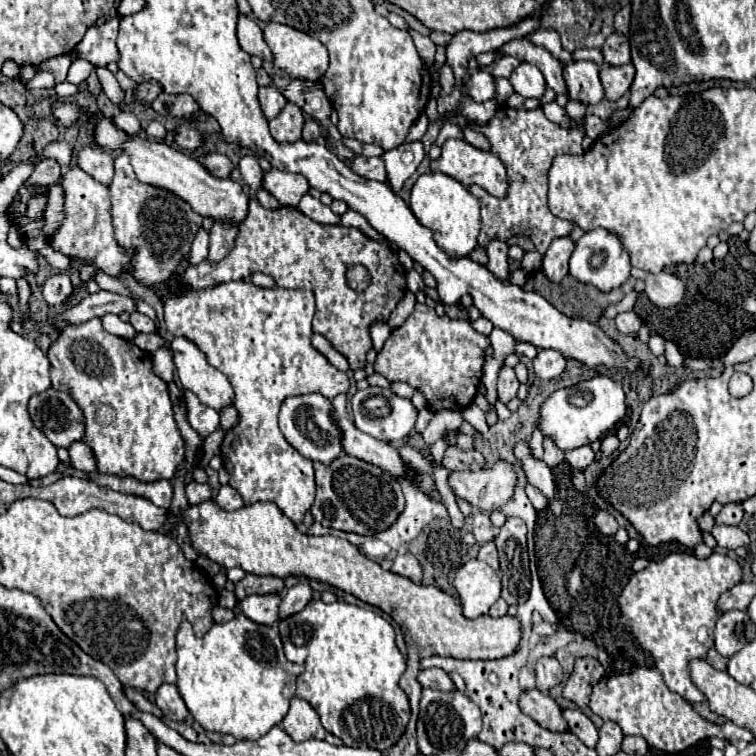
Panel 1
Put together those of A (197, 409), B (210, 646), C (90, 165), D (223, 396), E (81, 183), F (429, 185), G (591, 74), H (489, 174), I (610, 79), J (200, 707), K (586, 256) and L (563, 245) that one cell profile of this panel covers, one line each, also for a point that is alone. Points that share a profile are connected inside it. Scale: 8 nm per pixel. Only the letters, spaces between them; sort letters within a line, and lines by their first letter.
A
B J
C
D
E
F
G
H
I
K
L

